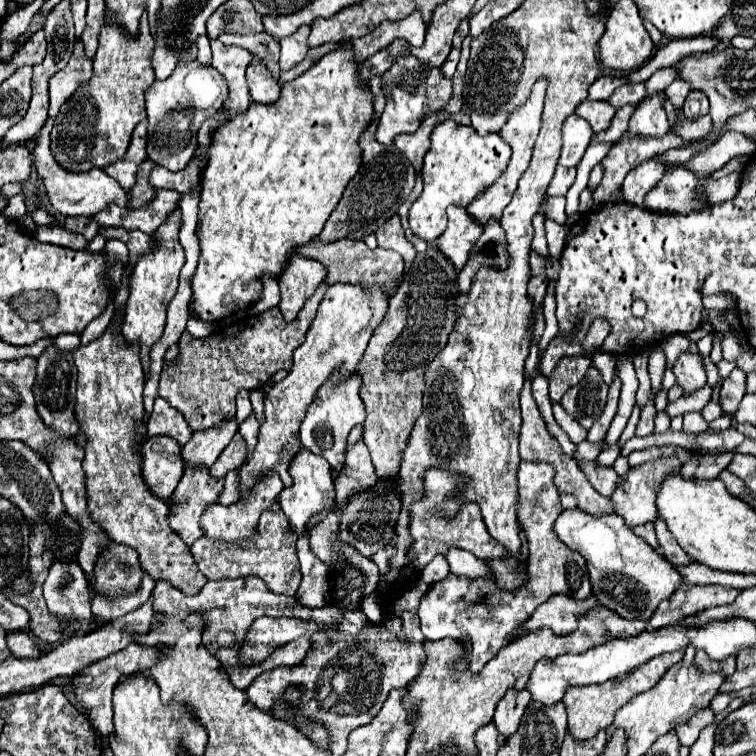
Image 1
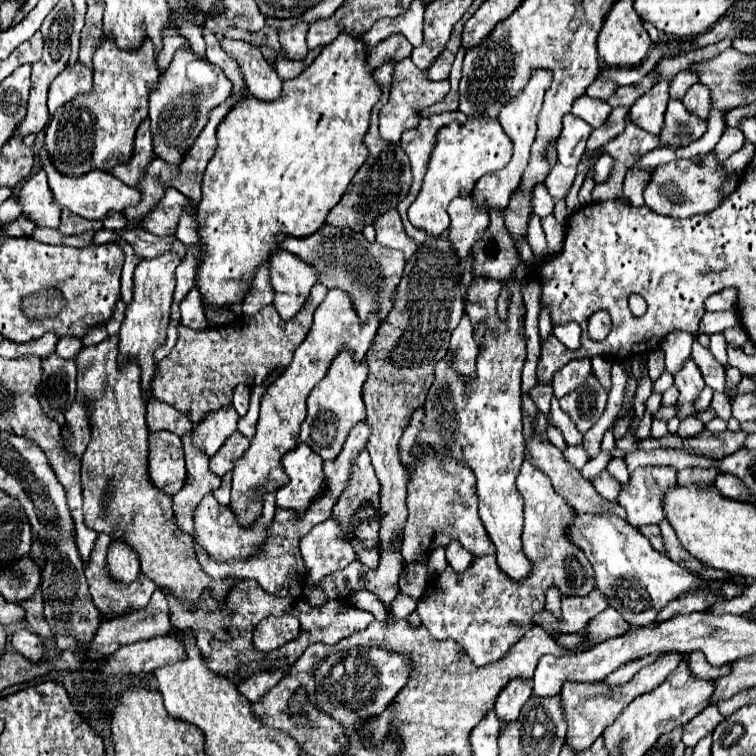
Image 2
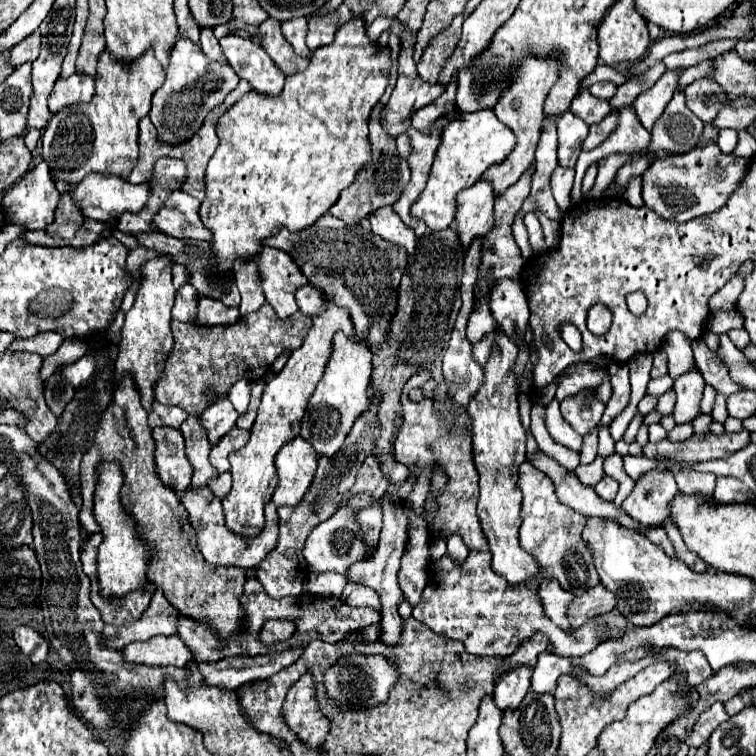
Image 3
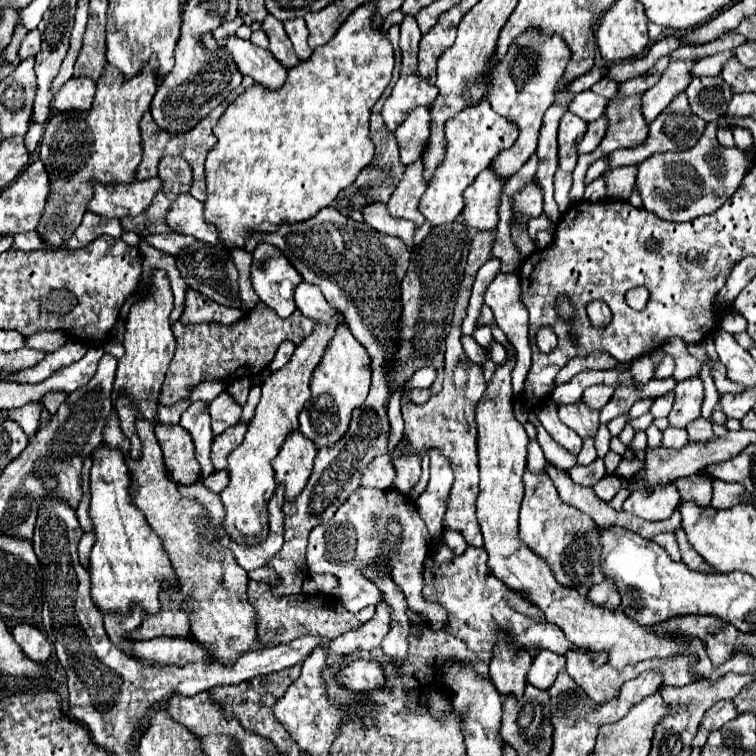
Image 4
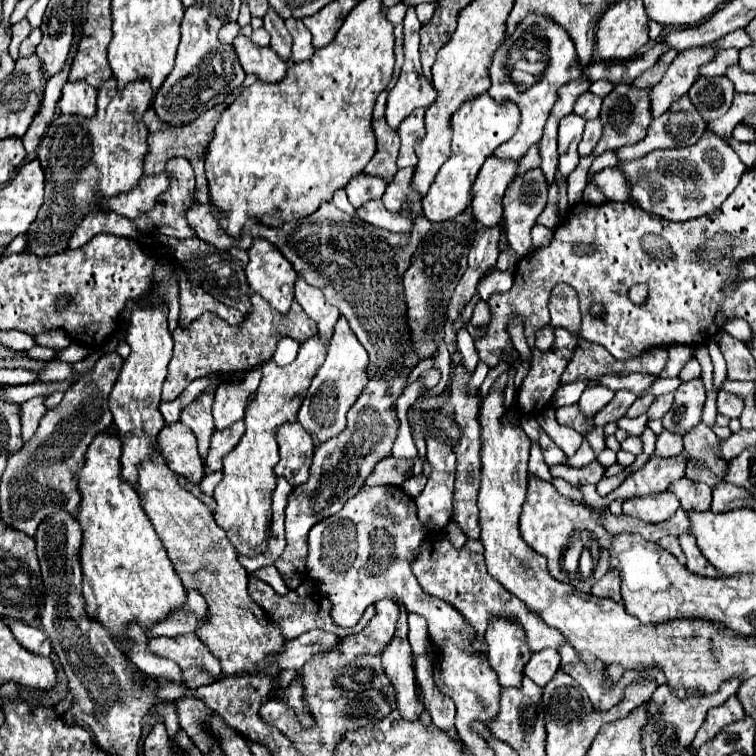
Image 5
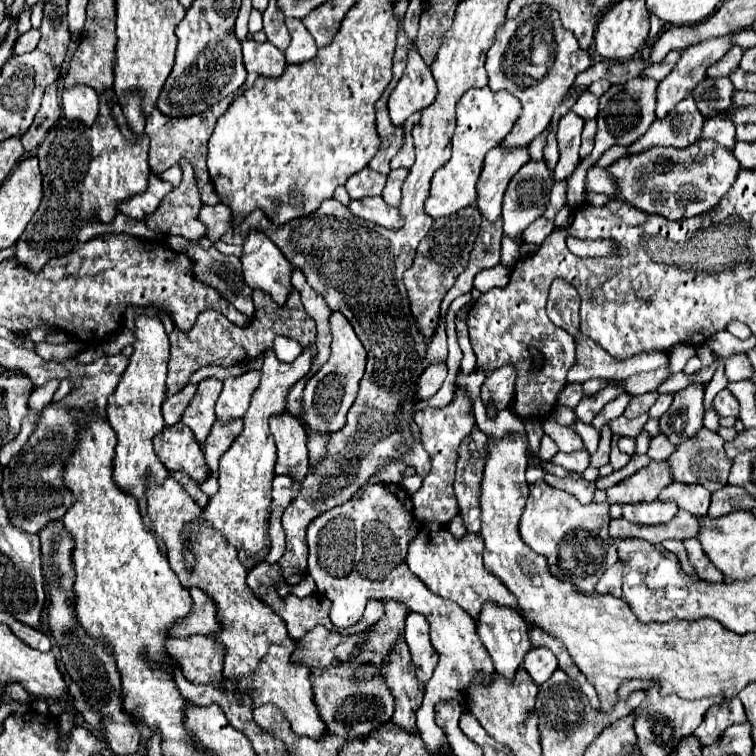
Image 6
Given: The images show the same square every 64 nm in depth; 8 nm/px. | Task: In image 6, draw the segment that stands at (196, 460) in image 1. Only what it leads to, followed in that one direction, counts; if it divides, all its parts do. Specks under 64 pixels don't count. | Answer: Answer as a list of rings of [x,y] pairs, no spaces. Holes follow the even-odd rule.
[[[248,370],[242,376],[224,380],[222,392],[216,400],[216,418],[224,424],[232,422],[234,418],[242,418],[244,412],[248,410],[254,390],[258,388],[258,382],[260,382],[258,370]]]

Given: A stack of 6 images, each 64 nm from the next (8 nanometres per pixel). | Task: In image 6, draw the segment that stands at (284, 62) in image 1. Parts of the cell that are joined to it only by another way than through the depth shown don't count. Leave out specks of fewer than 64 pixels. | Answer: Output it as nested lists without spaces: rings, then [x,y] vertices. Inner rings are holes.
[[[286,18],[286,26],[292,34],[292,42],[290,42],[288,50],[284,52],[286,62],[288,64],[302,64],[302,62],[314,58],[316,44],[314,44],[314,38],[310,36],[310,32],[306,30],[306,26],[296,18]]]

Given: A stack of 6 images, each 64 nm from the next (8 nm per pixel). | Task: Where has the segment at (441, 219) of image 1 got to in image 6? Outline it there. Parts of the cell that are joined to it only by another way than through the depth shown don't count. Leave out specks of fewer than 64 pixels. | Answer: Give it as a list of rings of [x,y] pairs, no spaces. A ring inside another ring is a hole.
[[[488,86],[480,90],[468,90],[456,104],[456,130],[452,138],[452,158],[434,174],[430,196],[424,202],[426,214],[436,218],[456,214],[458,210],[476,202],[476,180],[484,156],[490,148],[498,146],[520,118],[520,102],[510,92],[492,92]]]

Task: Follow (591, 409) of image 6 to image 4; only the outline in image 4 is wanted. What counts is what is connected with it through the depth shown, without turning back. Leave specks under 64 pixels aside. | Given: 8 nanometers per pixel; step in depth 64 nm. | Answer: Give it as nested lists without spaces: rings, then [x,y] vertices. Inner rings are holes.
[[[592,386],[592,388],[588,388],[588,390],[584,392],[582,400],[584,400],[588,406],[592,406],[594,410],[601,410],[604,404],[612,398],[612,392],[614,392],[614,388],[610,388],[610,386]]]

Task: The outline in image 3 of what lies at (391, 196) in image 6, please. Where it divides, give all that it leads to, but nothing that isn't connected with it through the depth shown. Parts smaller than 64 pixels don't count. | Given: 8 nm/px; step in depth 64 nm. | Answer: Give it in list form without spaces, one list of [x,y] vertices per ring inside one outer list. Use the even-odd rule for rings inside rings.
[[[450,112],[446,114],[446,118],[442,116],[440,120],[436,120],[430,128],[428,134],[420,132],[420,130],[410,130],[408,136],[410,136],[410,146],[412,146],[412,152],[410,152],[410,158],[408,158],[408,164],[410,164],[410,170],[412,170],[412,178],[408,182],[408,188],[404,190],[404,196],[400,196],[400,200],[392,206],[394,212],[402,218],[402,222],[414,230],[416,238],[422,238],[428,234],[428,228],[424,226],[424,222],[420,220],[412,220],[410,216],[410,206],[416,202],[416,198],[420,196],[420,192],[424,190],[424,184],[428,180],[428,172],[430,172],[430,166],[432,166],[432,154],[436,152],[438,144],[440,144],[440,130],[450,122],[450,120],[456,120],[460,116],[460,112]]]

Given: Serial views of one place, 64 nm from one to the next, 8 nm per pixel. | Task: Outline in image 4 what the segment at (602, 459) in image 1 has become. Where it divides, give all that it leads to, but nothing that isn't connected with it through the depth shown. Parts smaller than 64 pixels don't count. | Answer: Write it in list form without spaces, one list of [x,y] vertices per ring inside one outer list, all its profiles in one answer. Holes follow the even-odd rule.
[[[596,458],[596,460],[594,460],[592,464],[588,464],[588,466],[574,466],[574,468],[570,470],[570,474],[572,474],[572,478],[574,478],[578,484],[582,484],[582,486],[594,486],[606,472],[604,472],[602,460]]]

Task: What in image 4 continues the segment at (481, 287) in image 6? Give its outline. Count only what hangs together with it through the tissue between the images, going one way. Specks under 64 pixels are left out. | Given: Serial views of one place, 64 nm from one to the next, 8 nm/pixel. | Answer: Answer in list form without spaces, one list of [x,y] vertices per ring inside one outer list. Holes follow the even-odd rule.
[[[498,274],[486,290],[486,306],[492,308],[496,324],[500,326],[500,330],[506,334],[506,338],[516,348],[516,366],[512,370],[512,386],[514,386],[514,394],[520,396],[524,392],[524,382],[526,382],[526,374],[530,368],[532,350],[530,350],[530,342],[528,342],[528,310],[520,298],[518,276],[516,274]]]

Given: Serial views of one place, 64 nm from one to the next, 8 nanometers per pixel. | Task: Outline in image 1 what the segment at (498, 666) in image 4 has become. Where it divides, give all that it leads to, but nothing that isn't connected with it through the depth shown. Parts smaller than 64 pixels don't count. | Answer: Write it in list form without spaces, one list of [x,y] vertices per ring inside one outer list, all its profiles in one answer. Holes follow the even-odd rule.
[[[520,690],[520,692],[508,692],[508,696],[504,696],[504,700],[500,700],[496,714],[494,714],[494,726],[500,732],[502,740],[508,740],[520,724],[520,718],[526,710],[530,702],[528,690]]]

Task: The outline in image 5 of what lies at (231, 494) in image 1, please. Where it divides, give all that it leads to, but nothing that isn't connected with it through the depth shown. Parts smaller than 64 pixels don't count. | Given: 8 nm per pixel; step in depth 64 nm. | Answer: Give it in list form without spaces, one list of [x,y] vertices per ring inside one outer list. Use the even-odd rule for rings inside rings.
[[[220,470],[220,472],[206,472],[206,476],[204,476],[202,482],[200,482],[202,492],[208,494],[208,496],[212,496],[212,494],[214,494],[214,488],[222,482],[222,478],[224,478],[224,472],[222,472],[222,470]]]

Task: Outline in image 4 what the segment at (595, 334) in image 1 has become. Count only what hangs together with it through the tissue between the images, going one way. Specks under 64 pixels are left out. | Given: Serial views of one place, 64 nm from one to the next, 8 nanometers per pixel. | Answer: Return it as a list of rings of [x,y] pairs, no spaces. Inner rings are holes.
[[[592,302],[588,304],[588,320],[594,328],[604,328],[612,320],[612,312],[604,302]]]

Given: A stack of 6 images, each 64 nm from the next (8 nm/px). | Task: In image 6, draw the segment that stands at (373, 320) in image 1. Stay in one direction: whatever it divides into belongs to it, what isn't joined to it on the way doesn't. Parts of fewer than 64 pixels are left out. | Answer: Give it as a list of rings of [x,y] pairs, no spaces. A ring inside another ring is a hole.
[[[312,342],[302,350],[296,362],[284,364],[276,360],[274,350],[270,348],[264,366],[262,366],[262,380],[258,390],[252,396],[250,408],[244,414],[244,430],[232,442],[232,448],[220,460],[220,488],[210,498],[208,506],[204,508],[204,522],[212,524],[216,530],[224,532],[226,540],[236,546],[238,558],[246,568],[264,560],[268,554],[268,518],[270,518],[270,502],[272,502],[272,478],[274,478],[274,464],[276,464],[276,444],[268,428],[268,420],[286,412],[286,396],[290,388],[312,374],[312,360],[316,356],[316,344]]]

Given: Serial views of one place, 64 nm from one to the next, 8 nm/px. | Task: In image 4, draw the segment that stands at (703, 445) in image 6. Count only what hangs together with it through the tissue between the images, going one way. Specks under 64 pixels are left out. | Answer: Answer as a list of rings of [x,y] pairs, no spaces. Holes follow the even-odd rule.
[[[702,416],[692,420],[686,426],[686,430],[688,430],[688,436],[690,436],[688,440],[710,440],[714,436],[712,422],[708,418],[702,418]]]

